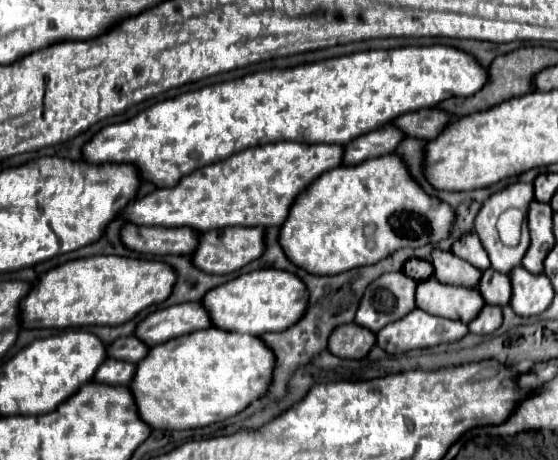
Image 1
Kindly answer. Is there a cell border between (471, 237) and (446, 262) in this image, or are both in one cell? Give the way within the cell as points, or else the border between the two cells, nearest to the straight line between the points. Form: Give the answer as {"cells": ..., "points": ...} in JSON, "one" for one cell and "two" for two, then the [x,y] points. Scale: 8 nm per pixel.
{"cells":"two","points":[[451,250],[454,255],[464,259],[464,261],[467,261],[482,272]]}

